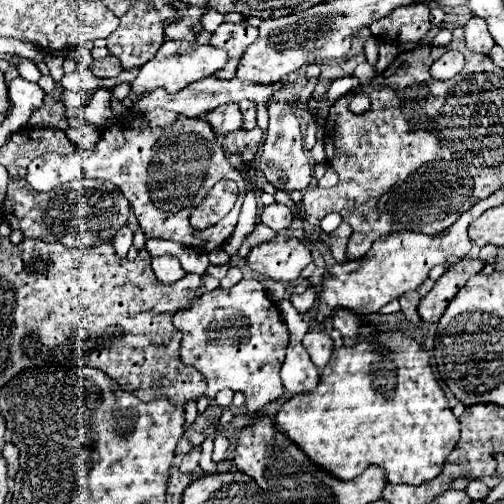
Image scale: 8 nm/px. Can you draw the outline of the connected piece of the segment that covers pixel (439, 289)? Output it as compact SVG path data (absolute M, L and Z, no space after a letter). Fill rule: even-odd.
M461 258L457 264L451 264L449 270L435 282L431 292L421 300L421 318L425 322L437 322L449 306L449 300L453 300L453 296L465 286L465 282L483 266L485 262L479 258Z

